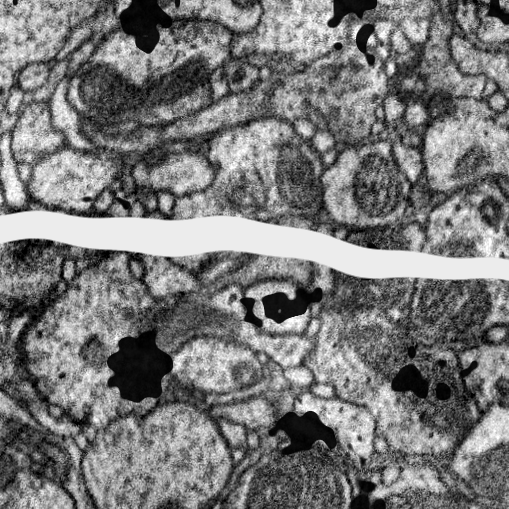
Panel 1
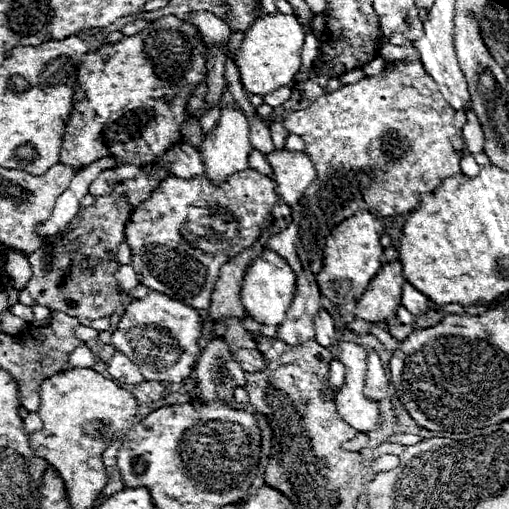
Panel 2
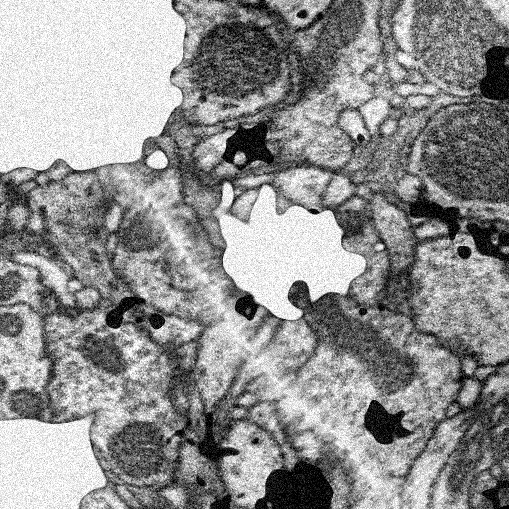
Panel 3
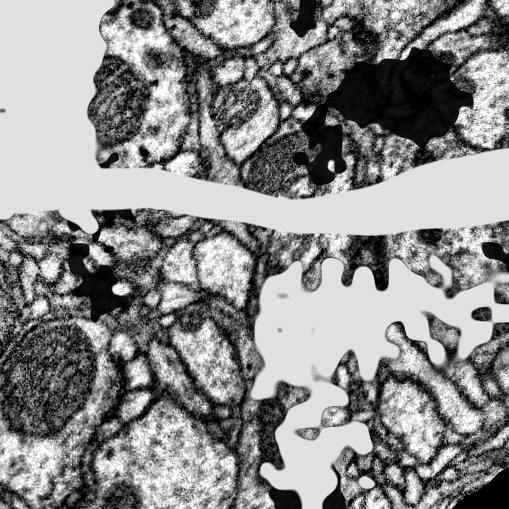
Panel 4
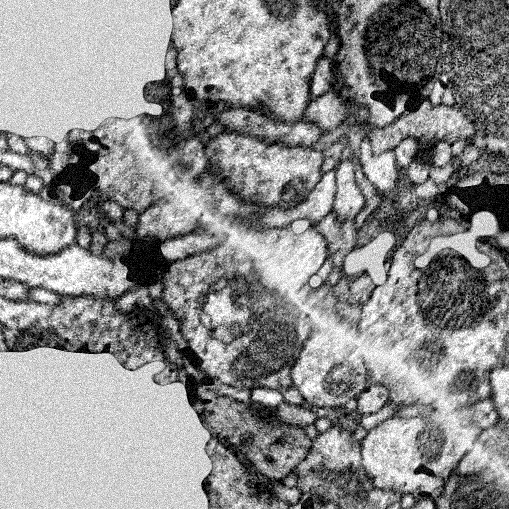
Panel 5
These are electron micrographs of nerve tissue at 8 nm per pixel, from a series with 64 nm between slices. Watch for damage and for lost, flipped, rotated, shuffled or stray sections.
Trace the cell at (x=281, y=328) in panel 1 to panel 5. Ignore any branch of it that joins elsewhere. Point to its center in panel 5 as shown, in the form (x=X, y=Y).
(x=292, y=256)

